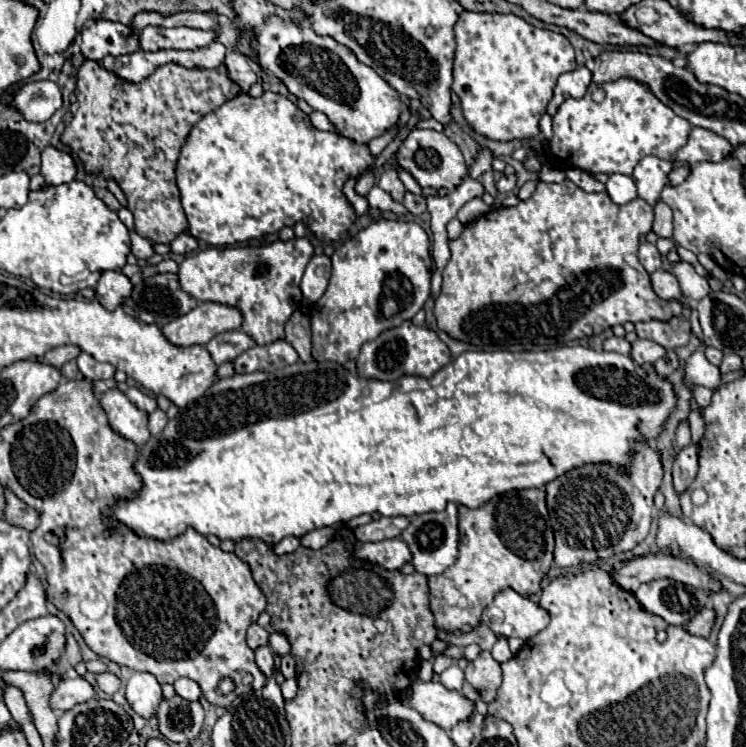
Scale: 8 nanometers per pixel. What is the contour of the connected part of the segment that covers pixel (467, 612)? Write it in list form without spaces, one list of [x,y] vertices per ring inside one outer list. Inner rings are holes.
[[[544,490],[506,492],[476,510],[458,506],[458,560],[440,578],[428,580],[432,592],[430,608],[438,630],[468,634],[478,628],[482,610],[500,588],[510,586],[526,596],[540,590],[540,582],[554,562],[554,534],[544,514],[548,514]]]

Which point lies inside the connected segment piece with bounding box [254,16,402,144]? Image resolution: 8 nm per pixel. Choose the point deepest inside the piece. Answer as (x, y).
(362, 106)

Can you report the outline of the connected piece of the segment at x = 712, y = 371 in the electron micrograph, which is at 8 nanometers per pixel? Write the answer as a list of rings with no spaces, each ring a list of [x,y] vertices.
[[[704,342],[698,346],[698,350],[686,360],[684,366],[684,382],[690,390],[696,386],[704,386],[715,390],[721,385],[721,372],[718,366],[710,364],[704,356]]]

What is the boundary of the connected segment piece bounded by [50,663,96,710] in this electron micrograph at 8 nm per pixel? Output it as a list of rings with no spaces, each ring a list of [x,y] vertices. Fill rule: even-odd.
[[[85,663],[84,665],[77,664],[75,667],[79,676],[76,678],[62,678],[54,692],[52,692],[52,698],[50,698],[50,708],[56,710],[70,710],[74,708],[76,704],[82,704],[82,702],[88,702],[92,698],[96,698],[96,690],[94,686],[84,678],[87,673]]]

